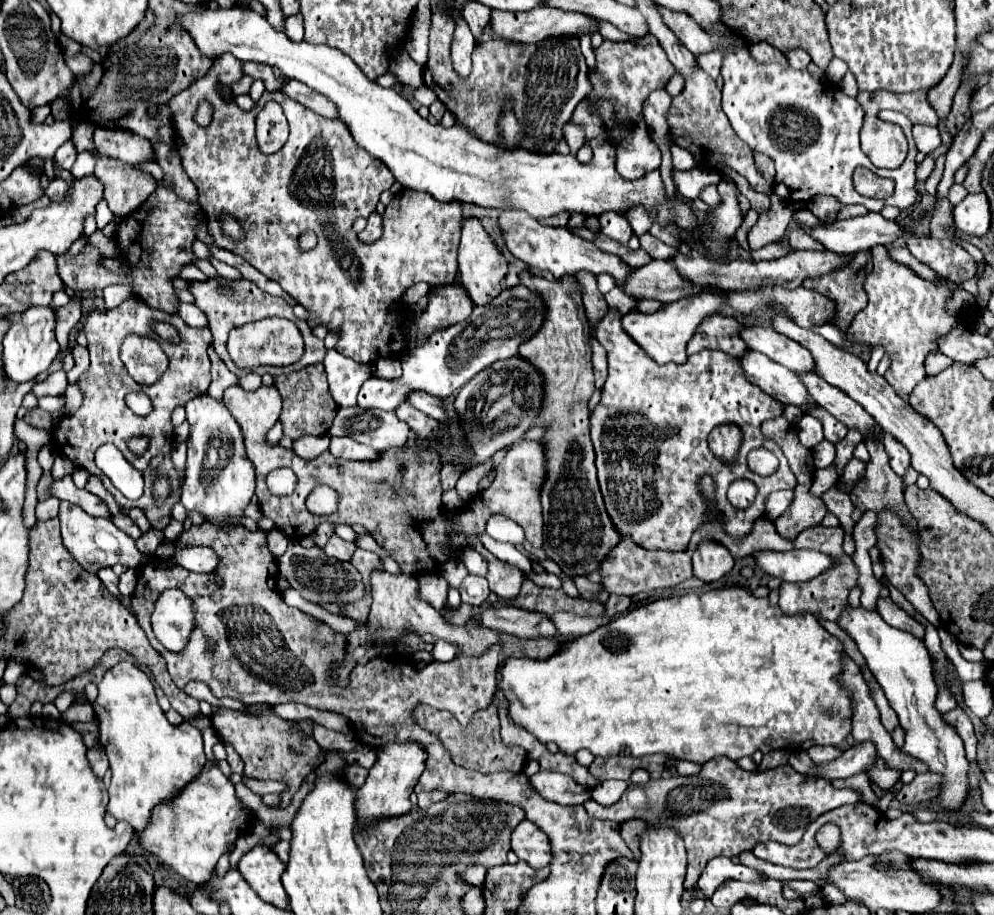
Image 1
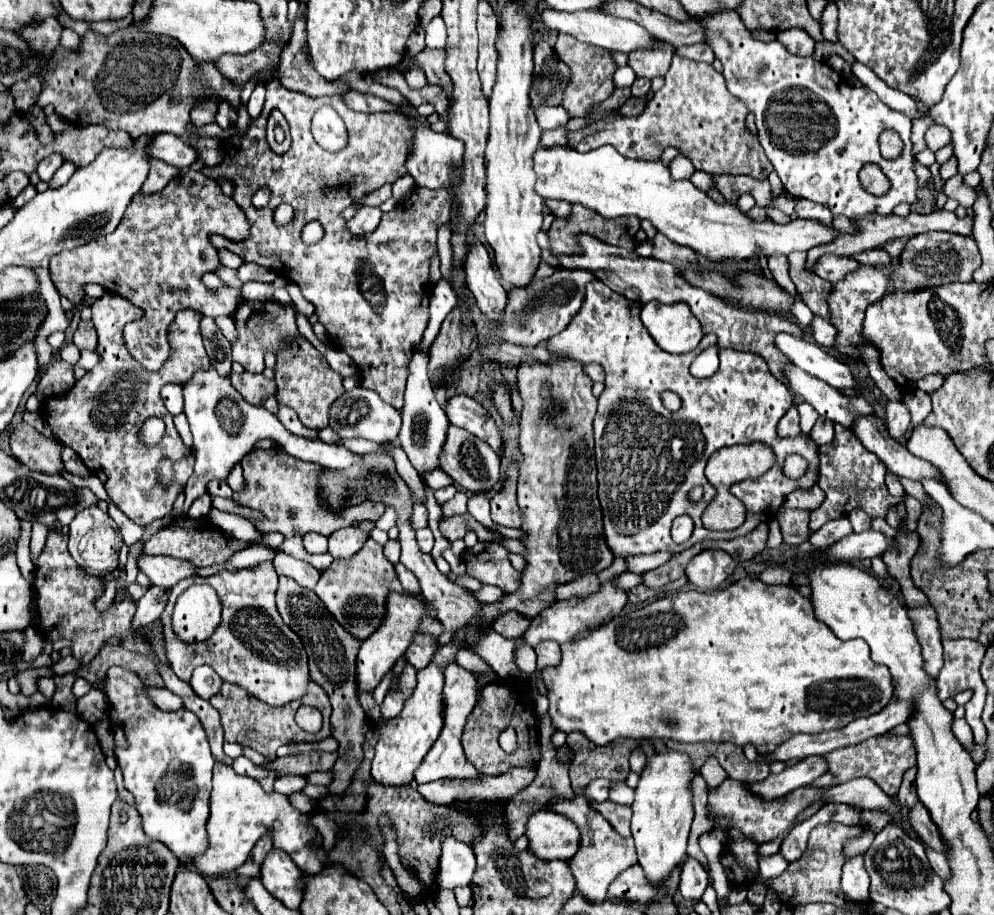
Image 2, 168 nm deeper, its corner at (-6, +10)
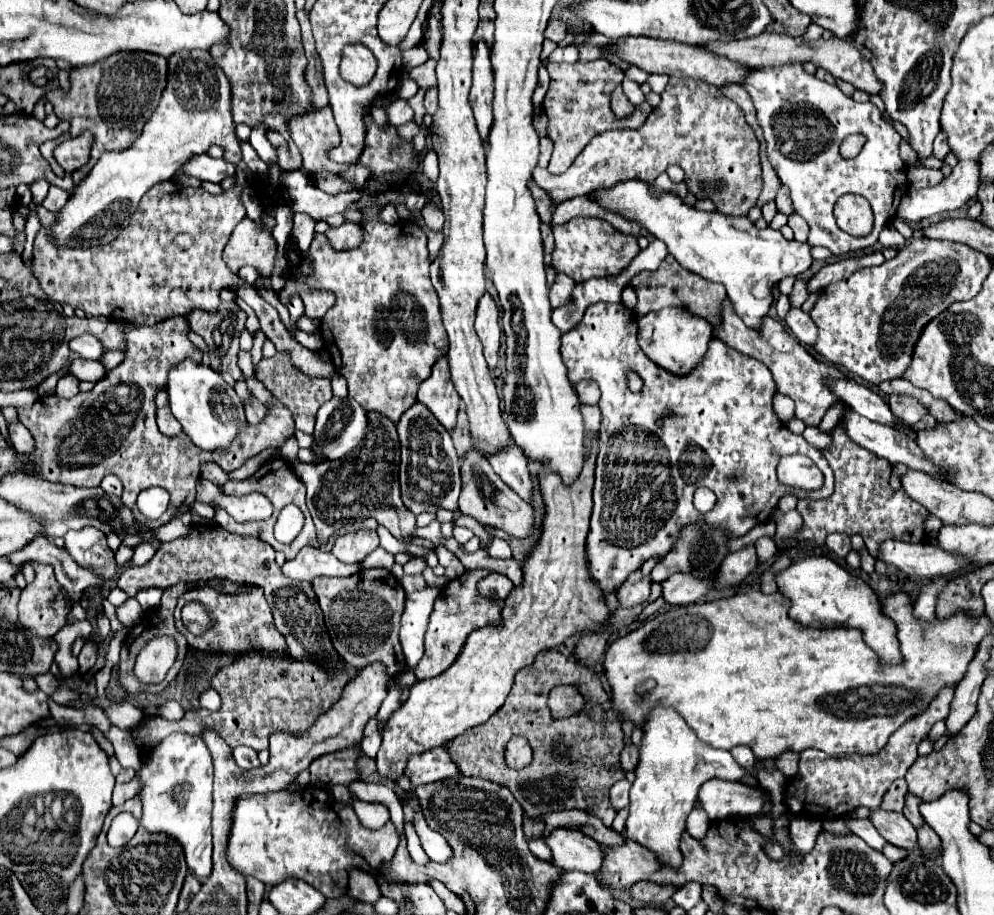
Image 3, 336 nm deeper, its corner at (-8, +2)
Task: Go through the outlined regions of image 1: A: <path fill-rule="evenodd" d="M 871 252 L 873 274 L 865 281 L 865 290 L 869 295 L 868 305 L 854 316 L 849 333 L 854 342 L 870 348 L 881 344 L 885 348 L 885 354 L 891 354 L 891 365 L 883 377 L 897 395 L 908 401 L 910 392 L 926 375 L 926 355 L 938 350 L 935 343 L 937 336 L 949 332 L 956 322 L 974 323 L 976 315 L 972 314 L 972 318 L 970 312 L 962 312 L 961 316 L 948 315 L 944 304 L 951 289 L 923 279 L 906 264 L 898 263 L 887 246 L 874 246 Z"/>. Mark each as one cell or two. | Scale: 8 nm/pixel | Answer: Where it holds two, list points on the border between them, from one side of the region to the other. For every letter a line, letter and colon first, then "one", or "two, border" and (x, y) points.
A: one

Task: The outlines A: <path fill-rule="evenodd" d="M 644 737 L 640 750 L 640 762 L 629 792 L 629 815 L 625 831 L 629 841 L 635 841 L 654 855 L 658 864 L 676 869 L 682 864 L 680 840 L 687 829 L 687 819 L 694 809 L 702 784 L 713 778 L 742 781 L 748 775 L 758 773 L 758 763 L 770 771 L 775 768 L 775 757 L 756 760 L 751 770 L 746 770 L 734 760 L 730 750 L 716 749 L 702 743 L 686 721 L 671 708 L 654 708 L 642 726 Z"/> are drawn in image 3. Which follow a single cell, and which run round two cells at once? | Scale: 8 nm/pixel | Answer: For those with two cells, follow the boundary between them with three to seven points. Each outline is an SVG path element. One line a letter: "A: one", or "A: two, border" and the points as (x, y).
A: one

